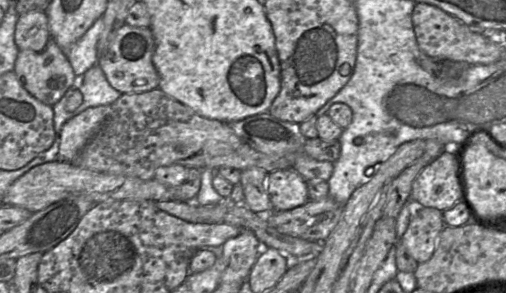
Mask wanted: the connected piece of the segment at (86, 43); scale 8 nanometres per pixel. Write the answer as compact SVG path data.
M99 17L86 33L68 50L63 50L75 76L85 73L97 63L97 42L103 31L104 21Z

